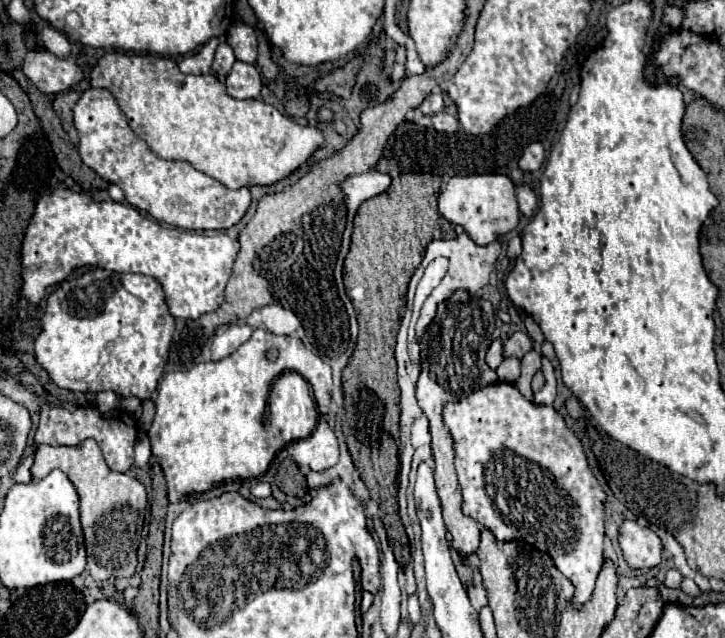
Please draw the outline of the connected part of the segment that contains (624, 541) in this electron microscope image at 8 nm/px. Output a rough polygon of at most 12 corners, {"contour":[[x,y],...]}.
{"contour":[[635,521],[619,527],[631,569],[661,563],[661,539]]}

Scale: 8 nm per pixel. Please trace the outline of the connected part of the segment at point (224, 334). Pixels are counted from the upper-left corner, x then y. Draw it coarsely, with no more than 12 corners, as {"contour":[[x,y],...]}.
{"contour":[[245,323],[221,329],[211,343],[213,361],[231,355],[251,337]]}

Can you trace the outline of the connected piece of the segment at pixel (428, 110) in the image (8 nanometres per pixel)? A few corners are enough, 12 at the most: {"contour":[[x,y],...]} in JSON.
{"contour":[[439,91],[425,97],[417,109],[425,115],[443,111]]}

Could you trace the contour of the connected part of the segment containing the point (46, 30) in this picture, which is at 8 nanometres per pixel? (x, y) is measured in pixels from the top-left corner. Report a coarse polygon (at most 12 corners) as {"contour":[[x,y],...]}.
{"contour":[[45,25],[41,41],[53,55],[67,59],[71,45],[61,31]]}

